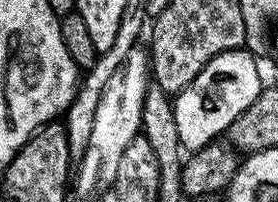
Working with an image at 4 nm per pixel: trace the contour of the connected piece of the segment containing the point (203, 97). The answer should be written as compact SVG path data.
M244 48L222 52L214 56L214 60L210 60L210 64L206 64L206 68L198 72L198 76L194 76L194 80L185 90L175 95L172 103L174 120L178 124L180 144L185 151L195 152L209 142L217 141L223 135L220 133L223 130L225 133L232 121L254 104L261 92L262 83L260 70L251 57L255 58Z

